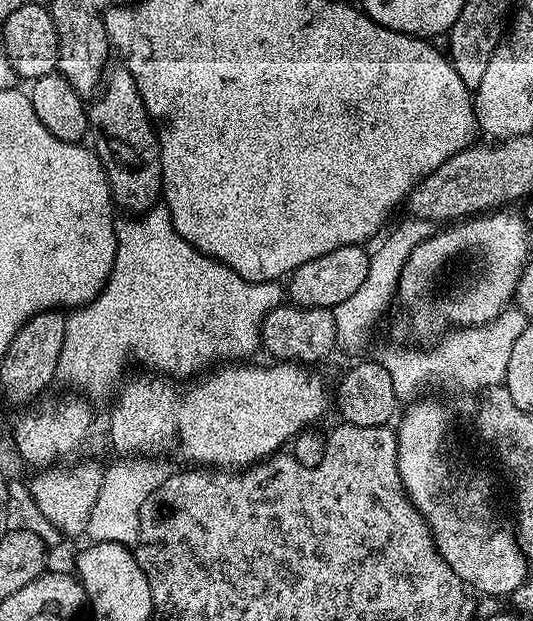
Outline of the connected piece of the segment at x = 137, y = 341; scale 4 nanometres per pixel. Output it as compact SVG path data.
M158 203L154 205L153 208L145 210L144 213L130 216L128 219L130 221L120 222L120 224L117 225L115 263L113 264L111 275L103 287L103 291L95 300L89 301L86 305L72 310L72 312L66 316L65 330L63 331L63 349L59 351L56 380L58 382L62 381L65 385L70 385L70 387L73 388L70 390L80 391L82 394L93 398L103 396L109 388L112 390L114 386L122 380L121 372L124 371L125 364L127 364L132 357L134 357L139 364L146 365L146 367L149 368L146 370L152 371L157 375L164 375L169 379L193 379L198 375L204 374L206 370L216 366L218 363L241 363L246 359L252 358L249 356L251 356L253 352L258 352L258 350L261 349L261 324L263 323L263 319L279 303L279 297L277 297L278 282L248 281L240 277L235 271L228 269L227 266L225 266L222 261L217 260L216 257L208 257L207 254L200 253L192 243L187 239L183 239L183 235L179 235L179 231L175 231L175 227L171 223L169 210L165 208L164 204Z

